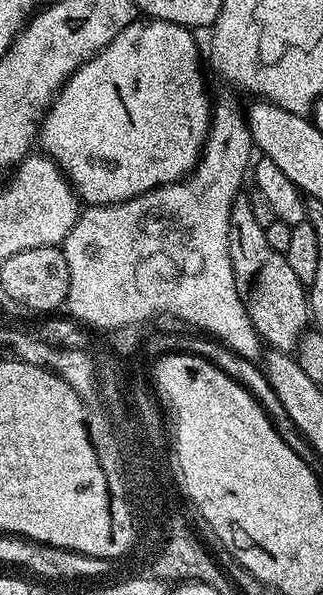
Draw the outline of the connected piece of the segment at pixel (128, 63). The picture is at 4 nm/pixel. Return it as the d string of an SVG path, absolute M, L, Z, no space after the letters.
M144 18L127 26L124 31L117 33L105 49L101 49L85 65L81 65L67 79L67 84L59 90L55 100L47 109L37 136L38 146L42 154L54 161L63 171L64 177L84 204L93 207L104 207L110 203L124 203L126 199L137 197L154 187L164 187L170 183L178 183L187 178L195 170L200 155L203 153L203 143L207 140L207 130L210 129L213 99L207 96L207 87L203 84L203 71L199 68L199 47L195 44L192 28L182 27L169 21Z

